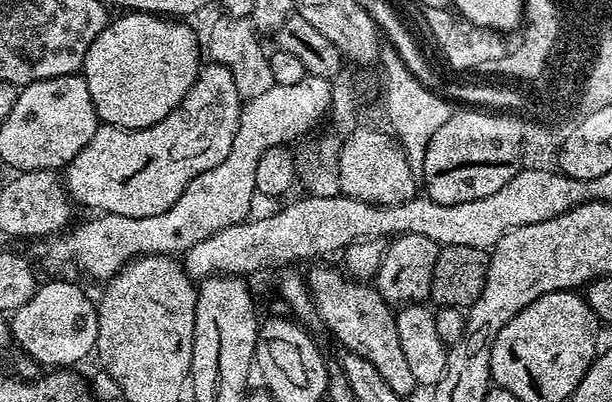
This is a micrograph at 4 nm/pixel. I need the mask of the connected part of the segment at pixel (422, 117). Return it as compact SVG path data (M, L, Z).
M394 52L383 53L380 58L381 65L386 65L386 114L398 133L397 145L402 147L404 156L408 160L411 170L421 171L426 155L426 145L436 136L444 124L448 124L452 113L451 103L440 93L427 89L418 83L412 72L404 69L401 59Z

